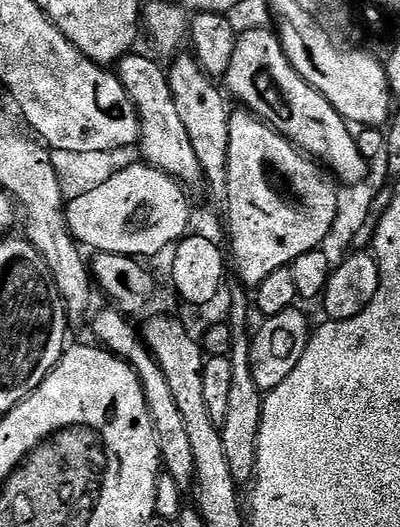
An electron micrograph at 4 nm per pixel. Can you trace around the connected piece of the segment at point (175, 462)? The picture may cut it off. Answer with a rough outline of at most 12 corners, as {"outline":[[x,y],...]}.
{"outline":[[115,309],[92,323],[99,342],[136,371],[163,470],[193,486],[190,437],[166,373]]}

